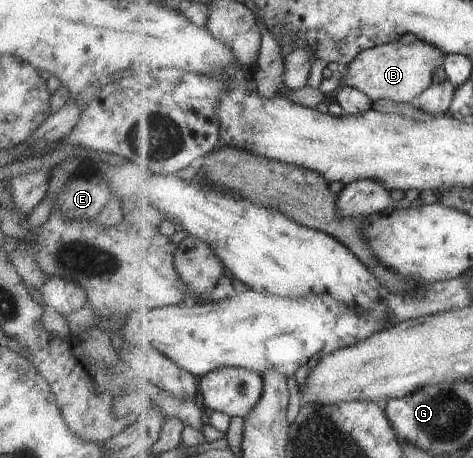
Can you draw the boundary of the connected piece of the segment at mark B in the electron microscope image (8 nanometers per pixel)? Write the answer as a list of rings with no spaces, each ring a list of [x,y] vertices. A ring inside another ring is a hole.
[[[418,38],[408,45],[398,41],[378,45],[362,51],[352,63],[347,64],[340,86],[345,84],[346,87],[360,89],[374,102],[388,99],[397,103],[411,103],[434,83],[434,71],[444,64],[447,56],[436,45]]]

